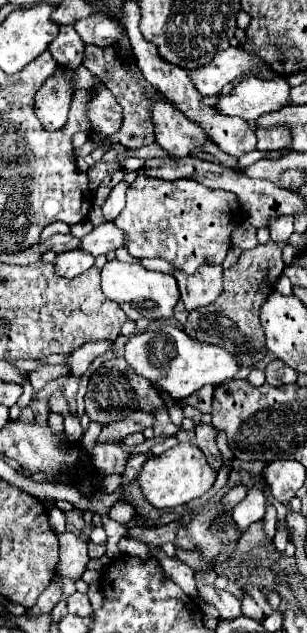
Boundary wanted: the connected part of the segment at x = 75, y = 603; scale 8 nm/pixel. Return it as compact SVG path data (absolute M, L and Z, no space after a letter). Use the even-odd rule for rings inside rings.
M75 592L73 596L67 598L67 608L69 608L69 614L77 614L77 616L91 616L93 614L87 594L79 594L79 592Z

